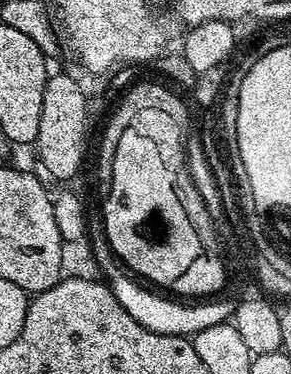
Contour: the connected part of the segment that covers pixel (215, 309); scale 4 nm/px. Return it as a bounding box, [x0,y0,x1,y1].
[92,237,235,337]

